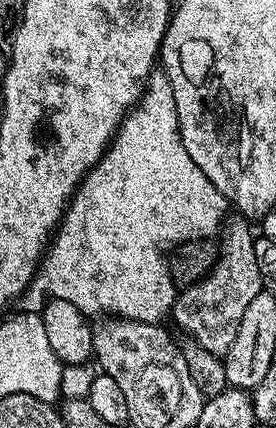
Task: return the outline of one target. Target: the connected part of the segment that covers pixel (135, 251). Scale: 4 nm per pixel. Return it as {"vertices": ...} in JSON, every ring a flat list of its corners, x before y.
{"vertices":[[152,73,138,107,124,119,102,161,78,187,41,260,39,273,17,303,18,309,24,314,38,314,48,299,57,299,75,304,86,316,103,314,99,316,162,323,162,318,172,313,177,297,169,255,182,243,214,239,227,206,229,210,227,195,207,179,185,148,169,80,162,73]]}

